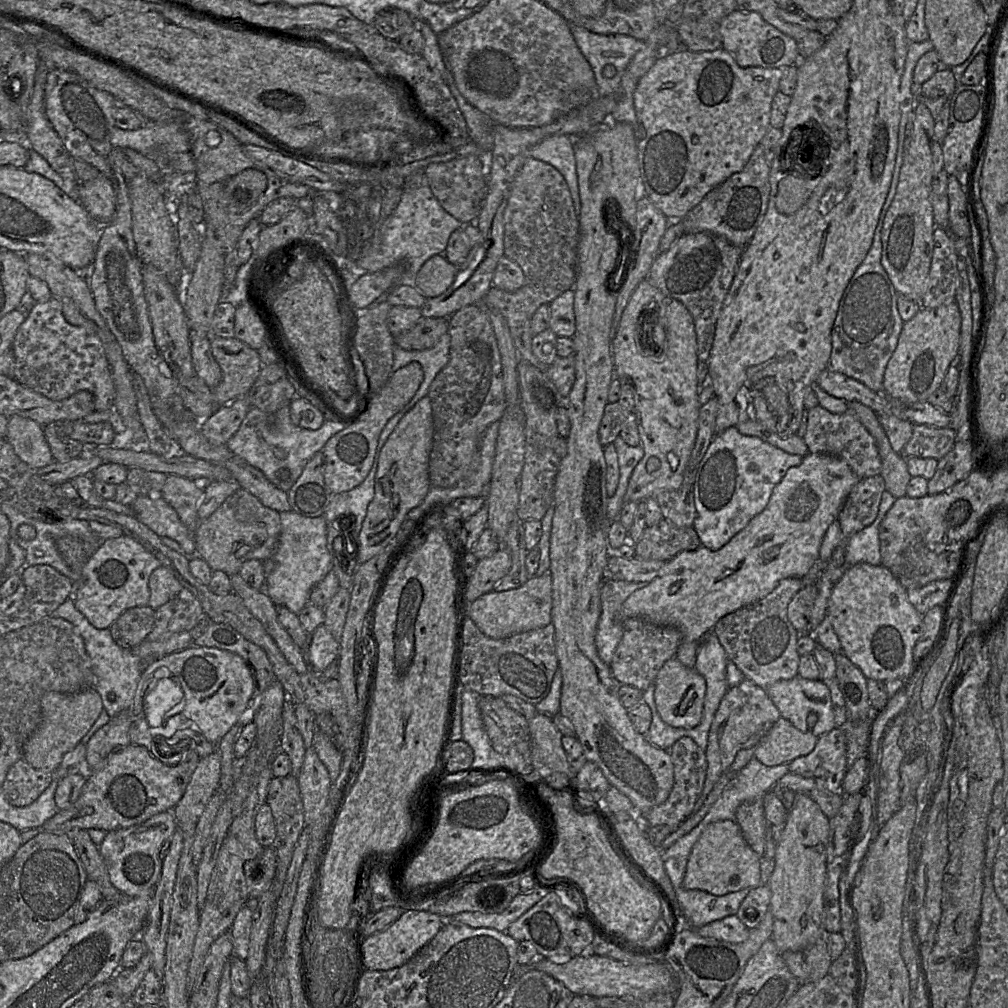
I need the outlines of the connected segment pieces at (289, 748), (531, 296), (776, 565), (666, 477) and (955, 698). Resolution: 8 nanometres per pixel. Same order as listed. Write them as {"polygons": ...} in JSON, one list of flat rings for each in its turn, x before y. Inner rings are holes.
{"polygons":[[[286,699,282,712,282,735,279,743,280,751,285,752,291,761,291,775,298,777,303,765,306,748,297,726,295,704]],[[527,157,522,168,510,185,509,197,503,213,503,222,504,256,519,265,524,275,524,284,515,292,506,292,491,286,480,304,486,311,497,312,504,317,519,358,529,362,541,372,545,373,548,365,542,363,532,350,533,335,530,328,531,318,539,306,549,304,563,292,572,289,576,274,579,221,563,176,550,164]],[[808,453,802,463,789,468,774,487,765,509,723,547,713,551,701,545,666,561,658,576,623,602,618,619,642,618,655,625,675,627,681,632,684,642,700,642,725,615,766,597,780,580,803,578,809,572,819,559,828,527,837,520,845,499,859,480,844,460,828,454]],[[644,279,637,285,622,312,616,334,611,340,611,354,616,378,632,387,634,413,638,420,640,444,644,449,643,458,630,476,624,503,645,501,662,491,677,490,682,485,684,471,695,444,701,407,698,401,697,343,692,316,680,301,664,295,648,279],[652,326,655,329,653,337,648,334],[669,452,678,458,676,470,671,469,667,460]],[[982,642,981,649,970,662,967,671,962,675,960,685,951,695,951,712,954,718,960,718,961,699,966,690,972,686,985,686,991,670,991,660,988,655,988,642]]]}

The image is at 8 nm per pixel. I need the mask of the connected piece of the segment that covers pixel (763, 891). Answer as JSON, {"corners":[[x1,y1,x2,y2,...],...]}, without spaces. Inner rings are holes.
{"corners":[[760,884,750,890,741,902,737,917,751,930,755,928,769,910,771,890,767,884]]}

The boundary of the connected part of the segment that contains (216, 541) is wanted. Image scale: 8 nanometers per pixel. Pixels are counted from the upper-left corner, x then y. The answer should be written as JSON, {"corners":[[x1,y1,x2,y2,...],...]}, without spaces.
{"corners":[[238,489,206,519,201,520,194,540,196,555,204,559,212,570,220,570,232,576,239,573,247,560,262,562,269,559,281,532,280,513,266,507,245,489]]}

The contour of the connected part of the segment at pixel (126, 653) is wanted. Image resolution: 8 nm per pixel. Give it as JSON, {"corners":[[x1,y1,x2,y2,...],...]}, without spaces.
{"corners":[[73,598,67,599,50,616,63,618,73,624,83,638,86,651,91,659,97,677,96,691,102,699,103,707,112,718,120,712,130,710,136,687,141,675,141,658,131,649,120,647,113,639,110,629,97,629,75,607]]}

